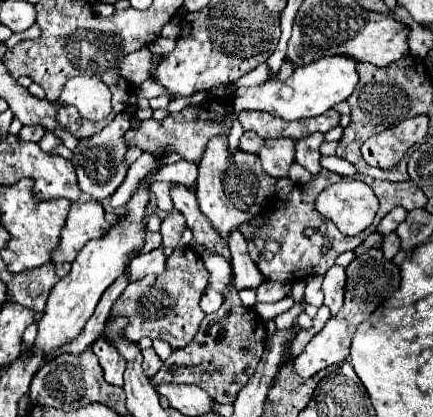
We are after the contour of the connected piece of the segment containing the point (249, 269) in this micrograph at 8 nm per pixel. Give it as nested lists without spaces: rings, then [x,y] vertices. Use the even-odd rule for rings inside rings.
[[[234,229],[234,233],[230,233],[228,245],[230,245],[230,251],[232,251],[236,291],[242,291],[242,289],[248,289],[248,287],[258,287],[264,281],[264,277],[258,271],[256,263],[250,259],[250,255],[246,251],[246,239],[242,237],[240,229]]]

